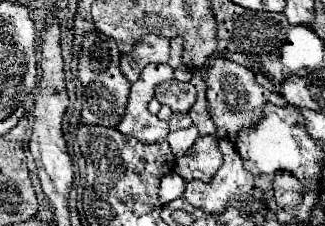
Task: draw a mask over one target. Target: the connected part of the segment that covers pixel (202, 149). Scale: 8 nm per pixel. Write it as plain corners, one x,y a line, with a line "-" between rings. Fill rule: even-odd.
200,135
192,145
192,155
184,155
176,161
176,171
186,179
210,181
222,165
222,153
214,135

